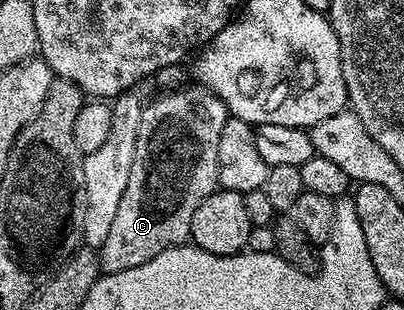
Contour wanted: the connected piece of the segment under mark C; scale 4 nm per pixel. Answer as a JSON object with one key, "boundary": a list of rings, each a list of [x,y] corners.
{"boundary":[[[201,84],[162,94],[155,102],[147,101],[142,107],[140,132],[136,132],[136,156],[132,156],[132,173],[128,175],[128,188],[120,200],[120,209],[112,220],[108,240],[100,248],[100,266],[107,274],[136,268],[173,246],[185,246],[191,241],[190,229],[196,208],[219,189],[218,153],[220,134],[228,117],[224,105],[211,90]]]}

